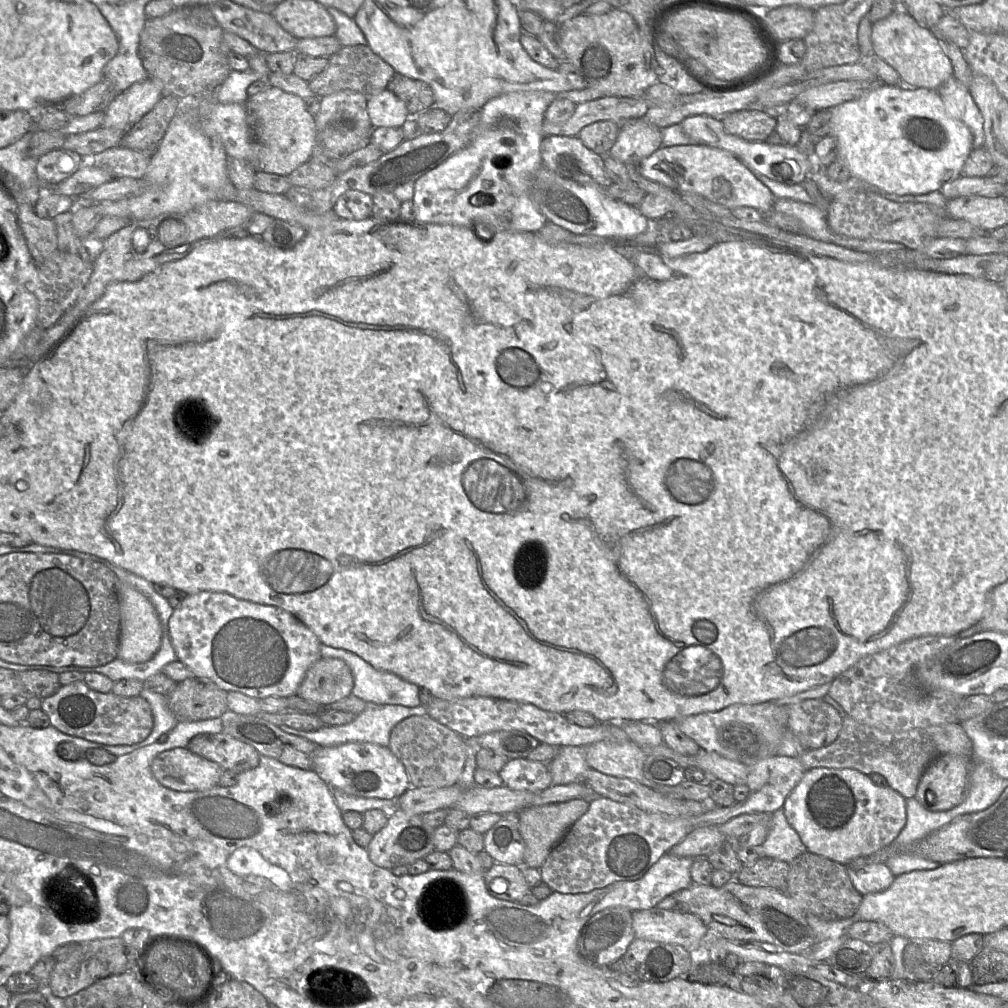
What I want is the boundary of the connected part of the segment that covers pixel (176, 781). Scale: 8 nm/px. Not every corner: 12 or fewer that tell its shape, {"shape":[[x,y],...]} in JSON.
{"shape":[[181,747],[158,754],[151,770],[181,792],[213,788],[217,763]]}

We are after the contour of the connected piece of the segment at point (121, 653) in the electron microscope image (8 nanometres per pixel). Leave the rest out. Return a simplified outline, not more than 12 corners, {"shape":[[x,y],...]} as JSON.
{"shape":[[117,583],[117,658],[149,661],[162,627],[150,600]]}

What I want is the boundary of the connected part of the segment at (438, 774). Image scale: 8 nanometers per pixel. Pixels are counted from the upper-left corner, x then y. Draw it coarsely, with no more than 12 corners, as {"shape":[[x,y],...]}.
{"shape":[[428,714],[393,727],[388,748],[414,788],[458,783],[466,739]]}

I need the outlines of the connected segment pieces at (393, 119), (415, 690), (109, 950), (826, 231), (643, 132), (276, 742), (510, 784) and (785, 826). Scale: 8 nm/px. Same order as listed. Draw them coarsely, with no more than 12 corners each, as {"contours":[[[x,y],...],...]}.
{"contours":[[[388,88],[367,97],[374,128],[401,128],[405,104]],[[320,643],[353,675],[352,696],[378,705],[420,706],[420,688],[348,650]],[[121,937],[77,943],[49,979],[65,999],[128,969]],[[782,198],[774,210],[798,219],[806,236],[858,252],[889,252],[896,242],[834,233],[826,211],[814,202]],[[635,119],[609,154],[636,167],[661,148],[661,130]],[[227,710],[223,733],[259,755],[310,770],[315,743]],[[527,757],[508,760],[504,786],[541,792],[552,782],[548,765]],[[783,807],[770,815],[760,857],[791,863],[807,849]]]}

